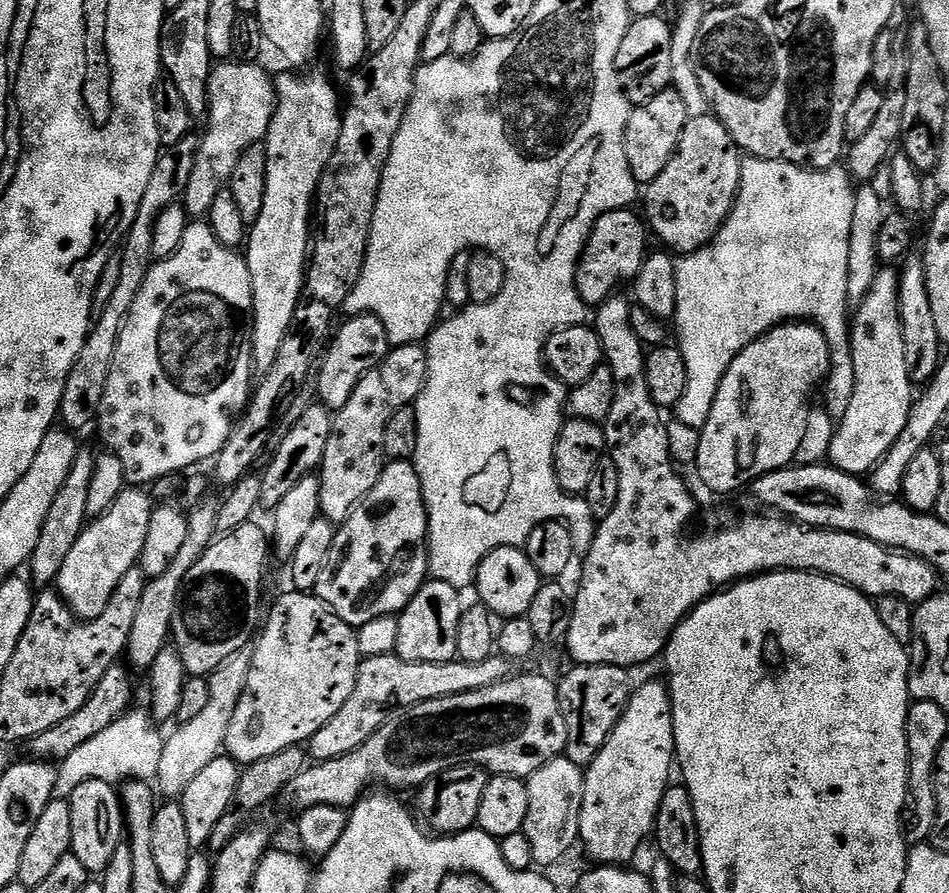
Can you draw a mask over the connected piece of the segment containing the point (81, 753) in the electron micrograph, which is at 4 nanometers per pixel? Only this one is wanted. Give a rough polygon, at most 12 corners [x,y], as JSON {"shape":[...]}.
{"shape":[[129,710],[59,761],[53,797],[155,777],[165,737]]}

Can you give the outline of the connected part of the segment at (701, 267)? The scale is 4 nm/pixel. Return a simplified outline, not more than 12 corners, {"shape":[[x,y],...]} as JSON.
{"shape":[[740,161],[720,233],[676,260],[677,465],[734,358],[785,322],[854,398],[847,167]]}

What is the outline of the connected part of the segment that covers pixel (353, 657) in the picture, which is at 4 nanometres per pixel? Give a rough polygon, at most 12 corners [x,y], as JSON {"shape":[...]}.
{"shape":[[287,591],[259,629],[224,752],[311,740],[354,694],[350,627]]}

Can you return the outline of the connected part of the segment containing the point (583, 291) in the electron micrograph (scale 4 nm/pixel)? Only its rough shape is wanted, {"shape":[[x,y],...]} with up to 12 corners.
{"shape":[[635,211],[602,214],[576,267],[586,306],[635,281],[650,228]]}

